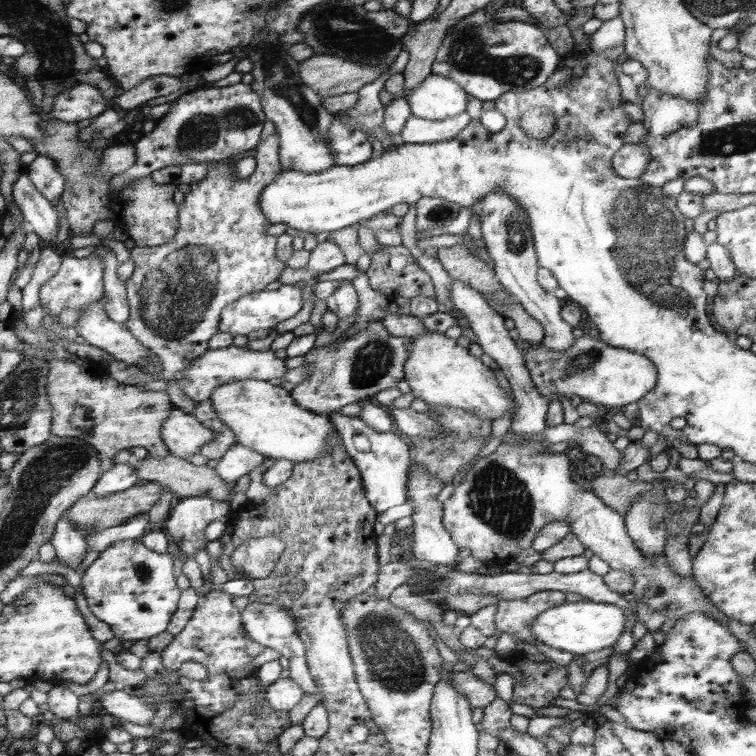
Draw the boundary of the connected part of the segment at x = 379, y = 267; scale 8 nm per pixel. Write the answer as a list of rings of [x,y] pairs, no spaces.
[[[381,245],[381,248],[371,252],[371,265],[366,274],[370,287],[389,299],[395,300],[399,297],[411,299],[418,295],[436,298],[435,288],[430,276],[415,263],[408,248],[400,246]]]

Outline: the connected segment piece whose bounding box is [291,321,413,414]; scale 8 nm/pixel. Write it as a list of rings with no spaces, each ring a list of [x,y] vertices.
[[[372,321],[339,343],[307,352],[304,362],[309,366],[309,375],[291,390],[291,395],[302,408],[325,414],[340,411],[348,404],[365,402],[380,390],[396,386],[405,377],[412,342],[410,337],[390,335],[382,321]]]

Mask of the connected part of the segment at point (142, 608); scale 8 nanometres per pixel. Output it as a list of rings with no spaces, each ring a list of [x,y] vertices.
[[[139,539],[121,540],[105,548],[98,558],[82,572],[81,587],[87,605],[99,620],[110,626],[115,638],[129,644],[137,640],[150,639],[167,630],[168,624],[178,608],[181,591],[174,577],[173,554],[150,550]]]

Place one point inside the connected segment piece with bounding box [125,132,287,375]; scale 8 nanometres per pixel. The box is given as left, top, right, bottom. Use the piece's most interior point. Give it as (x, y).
(177, 292)

